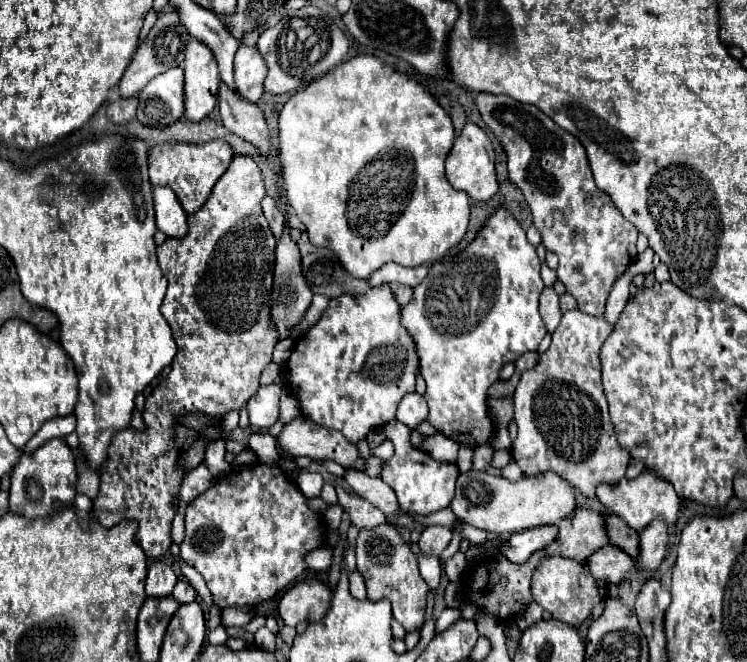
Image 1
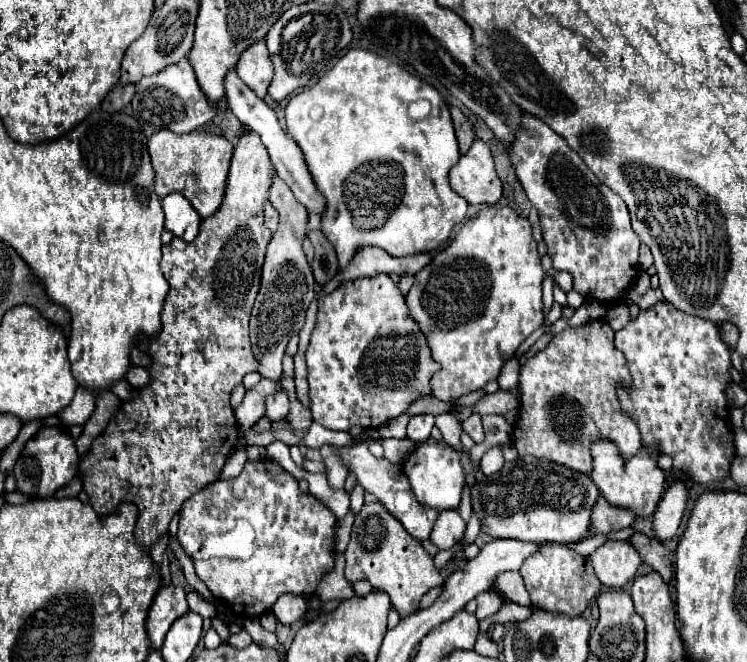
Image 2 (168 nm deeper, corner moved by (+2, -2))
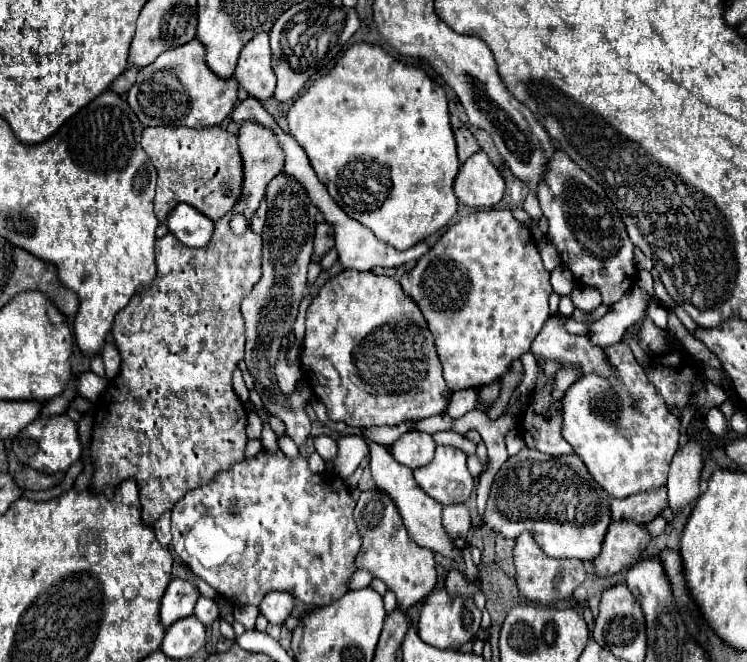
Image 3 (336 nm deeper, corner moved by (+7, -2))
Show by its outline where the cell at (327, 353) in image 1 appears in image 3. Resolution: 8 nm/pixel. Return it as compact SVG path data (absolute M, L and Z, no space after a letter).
M343 270L313 298L307 310L301 372L313 396L325 404L329 420L345 422L355 428L395 426L407 420L423 420L427 416L443 414L447 408L443 398L447 386L441 376L441 362L421 310L395 278L377 276L373 272Z

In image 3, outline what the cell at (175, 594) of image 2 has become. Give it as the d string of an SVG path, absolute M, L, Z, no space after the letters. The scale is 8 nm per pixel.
M179 578L171 580L163 594L161 610L159 610L163 628L169 628L173 622L177 622L183 616L191 616L197 596L199 596L199 590L195 588L193 582L179 580Z

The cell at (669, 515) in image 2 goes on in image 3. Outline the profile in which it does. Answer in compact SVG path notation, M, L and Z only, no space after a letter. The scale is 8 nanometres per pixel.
M687 442L677 450L669 466L667 478L667 500L673 512L681 512L699 496L699 474L703 468L701 442Z

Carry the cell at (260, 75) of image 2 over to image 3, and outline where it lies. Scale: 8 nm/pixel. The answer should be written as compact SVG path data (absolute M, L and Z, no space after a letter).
M257 34L245 44L239 54L235 80L245 92L259 98L261 102L273 96L275 74L271 68L271 50L267 34Z

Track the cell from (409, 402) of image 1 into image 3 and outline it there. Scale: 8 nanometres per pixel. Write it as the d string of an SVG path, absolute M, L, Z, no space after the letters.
M409 430L403 436L399 436L397 442L391 444L391 456L407 468L421 468L429 464L433 452L435 452L435 442L431 434L419 430Z

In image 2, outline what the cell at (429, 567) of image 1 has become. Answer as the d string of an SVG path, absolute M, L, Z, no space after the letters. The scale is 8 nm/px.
M473 511L472 516L467 524L464 538L461 540L462 545L473 543L481 531L481 520L478 515Z

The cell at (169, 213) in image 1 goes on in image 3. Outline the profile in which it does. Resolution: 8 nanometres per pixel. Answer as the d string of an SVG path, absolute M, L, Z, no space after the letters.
M177 204L171 210L171 216L167 216L165 224L169 232L189 248L205 246L213 234L213 220L209 220L189 204Z

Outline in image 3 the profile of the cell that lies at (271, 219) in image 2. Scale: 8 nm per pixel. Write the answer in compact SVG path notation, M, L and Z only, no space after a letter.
M261 202L259 210L255 212L255 216L253 216L253 220L251 220L251 228L253 228L255 232L261 232L261 230L263 230L263 226L265 226L265 216L267 216L267 202Z

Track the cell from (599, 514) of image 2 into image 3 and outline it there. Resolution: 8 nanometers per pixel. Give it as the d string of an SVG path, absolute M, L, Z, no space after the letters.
M657 488L645 494L633 494L629 498L611 500L611 520L635 520L637 524L651 522L659 510L667 506L667 490Z

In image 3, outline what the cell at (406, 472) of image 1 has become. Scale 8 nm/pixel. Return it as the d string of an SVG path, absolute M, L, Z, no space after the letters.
M437 446L431 464L413 470L415 482L439 504L463 504L473 492L473 476L467 470L467 454L453 446Z

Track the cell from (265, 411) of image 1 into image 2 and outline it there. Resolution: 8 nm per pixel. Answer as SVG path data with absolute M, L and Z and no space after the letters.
M284 388L276 390L276 396L266 398L266 416L276 422L280 418L286 418L288 414L288 394Z

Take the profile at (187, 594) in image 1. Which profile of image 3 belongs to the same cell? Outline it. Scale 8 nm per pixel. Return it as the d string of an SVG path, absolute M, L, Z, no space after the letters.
M199 596L193 614L195 614L197 620L201 620L205 626L209 626L213 620L219 618L219 608L217 608L217 604L215 604L211 598Z

